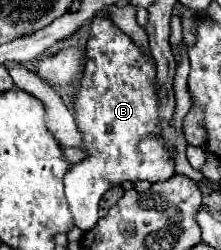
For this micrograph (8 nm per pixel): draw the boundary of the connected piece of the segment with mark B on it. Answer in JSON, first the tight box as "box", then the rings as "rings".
{"box":[64,17,174,231],"rings":[[[94,17],[92,25],[96,23],[98,31],[90,31],[90,39],[88,39],[88,63],[86,69],[82,73],[82,87],[78,91],[76,97],[76,123],[78,129],[84,135],[84,149],[88,153],[88,157],[82,163],[76,163],[64,177],[64,187],[66,187],[66,199],[70,205],[70,211],[74,215],[76,227],[80,227],[82,231],[90,231],[100,215],[100,199],[104,197],[104,193],[116,183],[116,181],[138,181],[138,179],[146,179],[150,183],[156,181],[166,181],[168,177],[174,175],[174,161],[172,161],[172,153],[168,149],[164,149],[162,139],[156,135],[158,133],[158,95],[154,89],[154,81],[156,81],[156,67],[154,67],[154,59],[152,55],[142,53],[132,39],[122,33],[118,27],[112,25],[110,19],[106,17]]]}

